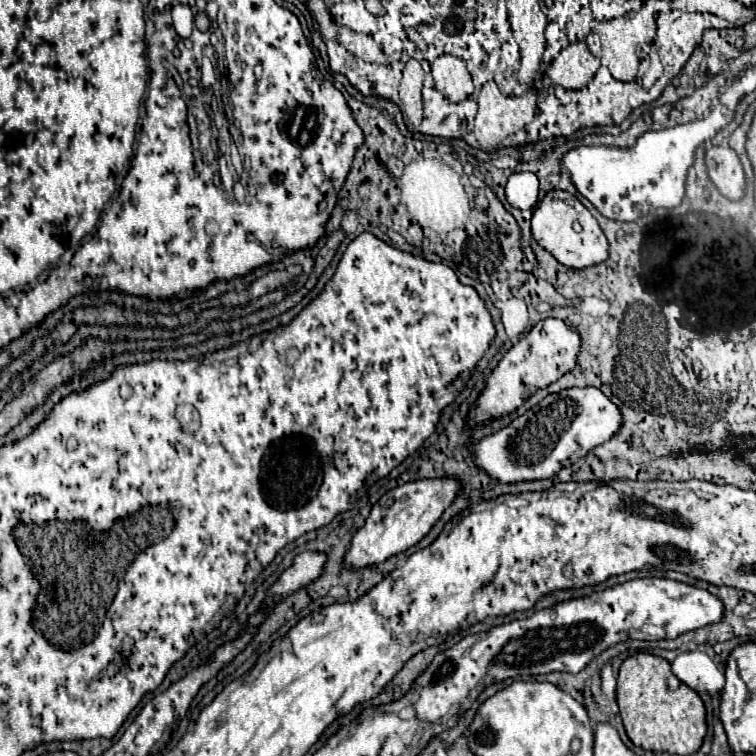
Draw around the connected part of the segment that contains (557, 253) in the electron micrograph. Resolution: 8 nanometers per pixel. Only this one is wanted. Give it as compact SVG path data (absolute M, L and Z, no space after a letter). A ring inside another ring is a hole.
M551 190L547 196L539 202L539 206L533 210L531 218L531 232L539 246L543 246L555 260L559 260L567 268L589 268L595 264L601 264L609 256L609 244L603 236L603 230L599 228L599 222L595 216L577 200L577 196L563 192L563 190ZM573 222L581 224L581 234L573 230Z

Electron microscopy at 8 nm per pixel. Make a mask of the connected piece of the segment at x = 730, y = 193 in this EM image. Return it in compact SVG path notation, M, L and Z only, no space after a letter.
M711 146L705 154L709 178L719 192L729 200L741 200L745 196L747 180L739 156L729 146Z

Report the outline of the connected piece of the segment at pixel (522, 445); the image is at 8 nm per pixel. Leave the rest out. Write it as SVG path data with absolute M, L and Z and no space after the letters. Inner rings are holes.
M567 388L545 396L537 408L533 406L507 428L483 438L475 446L475 464L499 482L545 480L583 458L591 448L609 442L621 426L623 414L599 388Z

